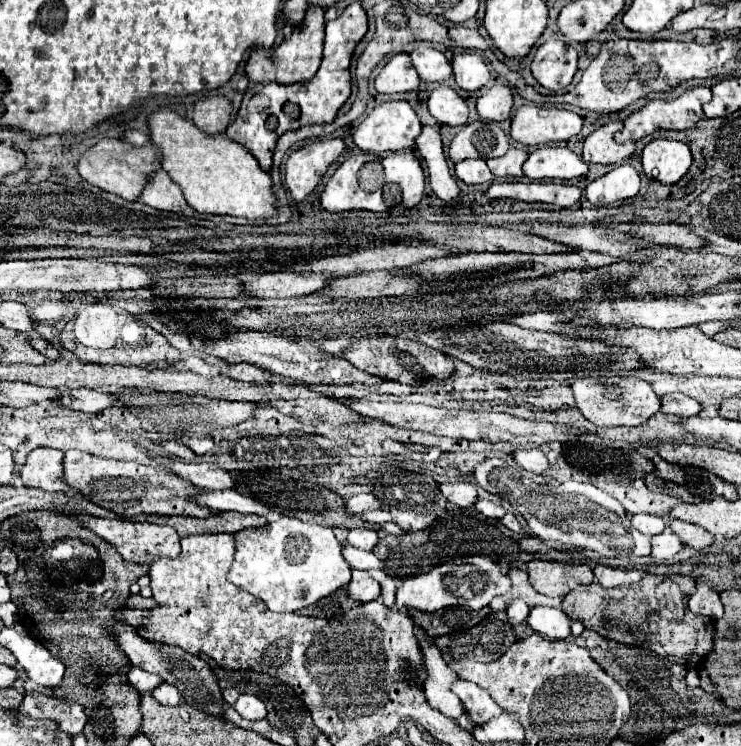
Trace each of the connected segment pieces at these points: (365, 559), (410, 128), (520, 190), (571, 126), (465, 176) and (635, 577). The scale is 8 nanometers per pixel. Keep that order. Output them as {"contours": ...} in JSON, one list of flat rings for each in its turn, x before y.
{"contours":[[[342,542,342,556,346,558,346,562,348,562,352,568,360,568,360,570,378,568,378,570,382,570,382,562,380,562,372,552,358,550,358,548,350,546,348,542]],[[394,100,394,102,386,102,378,108,374,108,366,120,358,126,358,130,354,132,354,142,362,152,374,152,374,154,382,154,382,152,396,152,396,150,406,150,406,148,414,148,414,140,420,136,422,132,422,124,416,116,416,112,412,110,412,106,404,100]],[[494,182,486,190,486,198,500,200,512,198,520,202,544,202,556,208,572,208,580,200,580,188,574,184,554,182]],[[522,106,512,118,510,136,526,146,570,140,582,130,582,118,572,110]],[[484,160,458,162,456,164,456,176,464,184,484,184,484,182,492,182,494,180,494,174,490,172,490,168,486,166]],[[600,564,594,568,594,578,604,588,636,584,644,578,644,574,646,572,642,572,642,570,618,570,618,568,608,568,608,566,600,566]]]}

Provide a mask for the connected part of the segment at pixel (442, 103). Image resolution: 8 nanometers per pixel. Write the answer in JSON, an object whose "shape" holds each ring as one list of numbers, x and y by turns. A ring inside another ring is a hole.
{"shape":[[438,86,428,100,428,110,436,118,438,124,446,126,462,126,468,122,468,106,464,98,450,86]]}

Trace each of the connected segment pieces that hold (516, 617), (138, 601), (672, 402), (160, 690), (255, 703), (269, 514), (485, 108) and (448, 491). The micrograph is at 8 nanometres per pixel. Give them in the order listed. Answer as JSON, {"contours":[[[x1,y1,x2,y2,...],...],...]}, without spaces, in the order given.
{"contours":[[[510,600,510,602,506,604,508,622,510,622,512,626,526,622,528,612,530,612,530,606,526,606,526,602,524,602,524,600]],[[128,596,126,598,126,606,128,608,154,608,154,600,152,598,142,598,142,596]],[[674,392,674,394,668,394,668,396,662,396,662,408,660,408,664,414,674,414,674,416,682,416,682,418,688,418,688,416,696,416,702,408,696,400,692,400,690,396,686,394,680,394,680,392]],[[162,682,160,686,156,686,152,690,152,696,162,704,162,706,178,706,182,702,182,694,178,692,178,688,174,688,172,684]],[[242,694,236,700,236,710,246,720,262,720,262,718,266,718,264,702,260,698,252,696,252,694]],[[200,490,200,494,196,496,196,502,202,506,210,506,216,512,234,510,234,512,242,512,242,514,258,514,258,516,264,516,268,522,276,522,282,516,276,510,266,510,264,504,260,504,248,496,242,496,236,490,224,490,224,492]],[[496,84,478,98,476,110,488,122,502,122,512,112,512,90,506,84]],[[450,482,450,484,442,484,440,486,440,492,446,496,446,500,462,506,462,508,468,508,476,502,478,498,478,492,476,492,476,486,474,484,468,484,468,482]]]}

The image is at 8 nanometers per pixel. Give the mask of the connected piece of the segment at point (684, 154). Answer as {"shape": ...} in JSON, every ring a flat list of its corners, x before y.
{"shape":[[652,140,642,152,644,174,662,184,676,184,690,168,692,154,684,142]]}

